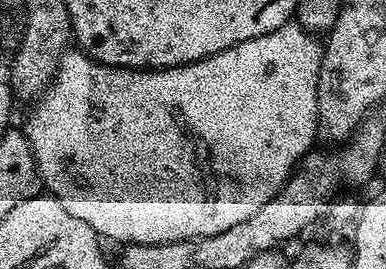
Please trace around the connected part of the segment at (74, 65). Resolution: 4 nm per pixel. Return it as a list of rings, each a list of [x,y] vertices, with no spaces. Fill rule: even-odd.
[[[290,22],[279,26],[279,30],[271,30],[271,34],[263,34],[259,38],[251,38],[247,42],[239,42],[235,46],[231,46],[227,50],[223,50],[214,56],[208,56],[197,61],[196,64],[180,64],[174,68],[119,68],[112,64],[100,64],[98,60],[93,59],[88,52],[84,50],[66,51],[59,61],[59,71],[52,77],[53,88],[49,88],[45,92],[39,106],[35,107],[25,120],[23,131],[27,142],[33,151],[33,161],[37,163],[37,172],[41,176],[41,183],[47,189],[48,195],[53,196],[59,202],[63,202],[63,210],[67,210],[67,214],[79,218],[82,222],[87,222],[87,226],[91,226],[91,230],[95,230],[98,237],[104,238],[106,241],[118,240],[118,245],[126,244],[170,244],[171,242],[179,242],[180,240],[200,240],[202,238],[212,238],[214,236],[223,235],[227,230],[231,230],[235,226],[245,224],[247,218],[251,218],[251,214],[255,214],[259,209],[270,200],[271,197],[280,192],[281,187],[289,181],[293,175],[299,162],[304,161],[306,152],[314,147],[313,139],[319,133],[319,119],[317,109],[317,87],[319,86],[319,70],[321,69],[321,53],[322,45],[317,44],[318,37],[310,34],[296,22]],[[50,108],[53,116],[45,116],[44,110]]]

